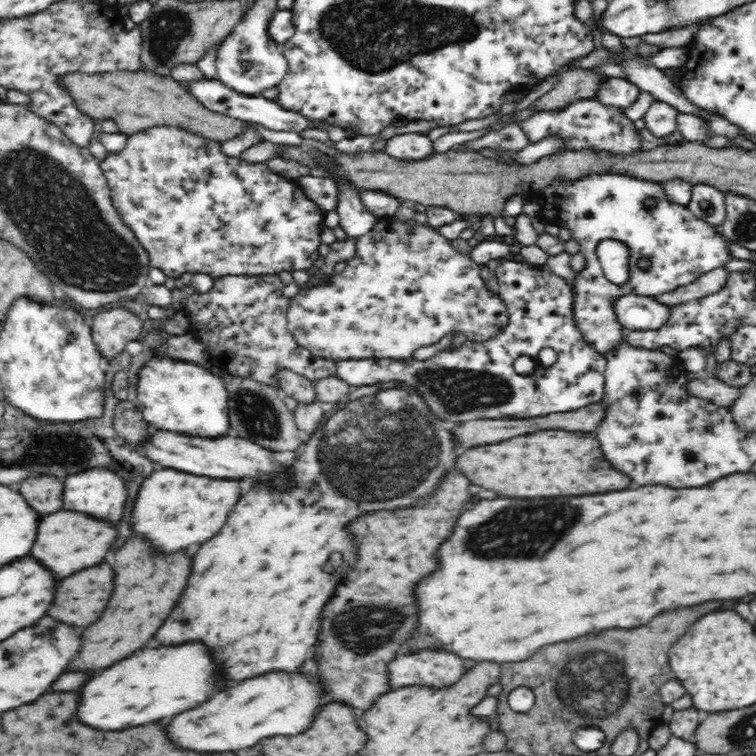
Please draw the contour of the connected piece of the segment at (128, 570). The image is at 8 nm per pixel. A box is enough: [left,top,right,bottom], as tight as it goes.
[68,538,190,672]

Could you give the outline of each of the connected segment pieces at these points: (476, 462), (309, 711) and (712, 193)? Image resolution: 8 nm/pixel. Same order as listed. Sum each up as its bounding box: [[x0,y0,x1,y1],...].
[[456,430,630,498],[166,674,322,752],[687,184,725,225]]

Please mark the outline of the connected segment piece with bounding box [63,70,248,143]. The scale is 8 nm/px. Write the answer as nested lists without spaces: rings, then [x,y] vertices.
[[[144,71],[70,73],[63,78],[63,85],[73,95],[82,113],[116,122],[119,132],[125,135],[152,127],[169,126],[221,143],[243,135],[248,126],[246,121],[208,110],[185,84]]]

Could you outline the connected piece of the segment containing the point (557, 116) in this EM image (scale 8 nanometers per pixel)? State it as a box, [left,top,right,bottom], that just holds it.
[520,99,642,154]

